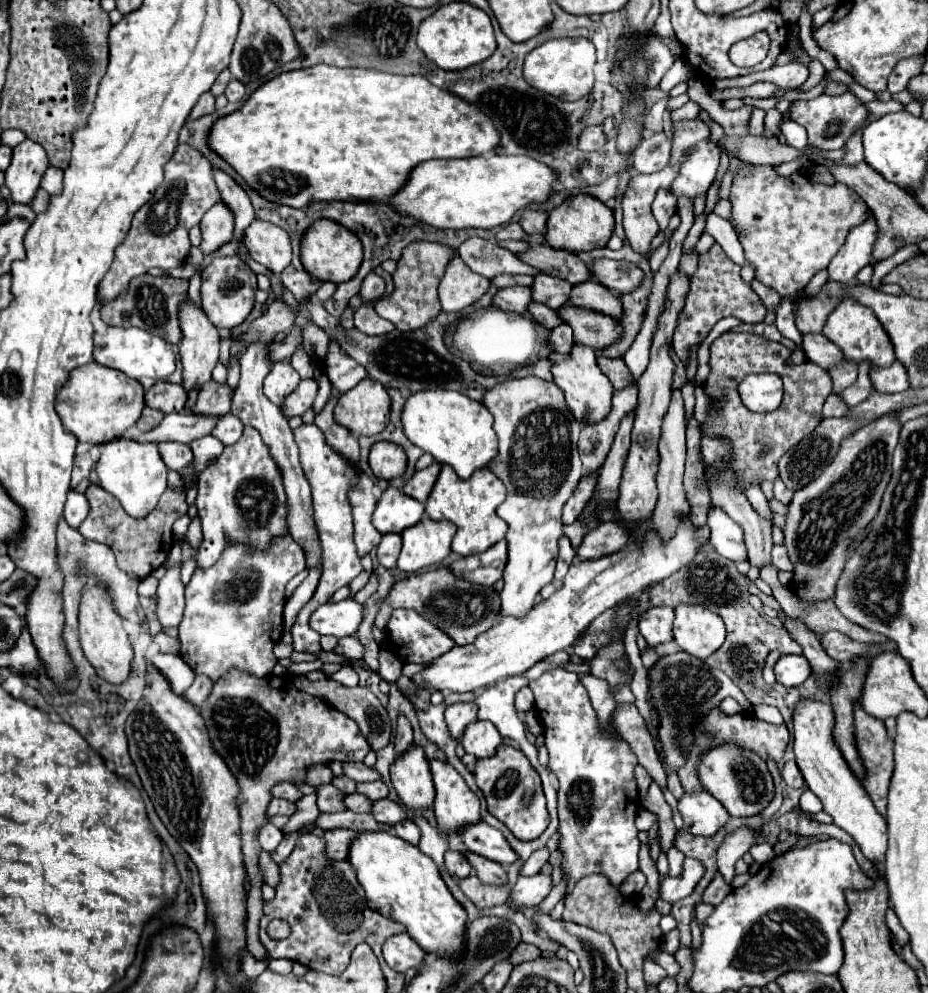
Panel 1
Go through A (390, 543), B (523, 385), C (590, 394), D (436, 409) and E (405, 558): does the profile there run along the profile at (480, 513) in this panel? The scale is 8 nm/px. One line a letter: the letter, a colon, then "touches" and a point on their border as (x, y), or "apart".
A: apart
B: touches (502, 502)
C: apart
D: touches (459, 475)
E: touches (452, 523)

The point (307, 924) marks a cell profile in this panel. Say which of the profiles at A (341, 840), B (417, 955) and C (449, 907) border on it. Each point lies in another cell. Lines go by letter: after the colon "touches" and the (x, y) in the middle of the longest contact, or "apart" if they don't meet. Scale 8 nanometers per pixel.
A: touches (326, 856)
B: touches (392, 936)
C: touches (366, 900)

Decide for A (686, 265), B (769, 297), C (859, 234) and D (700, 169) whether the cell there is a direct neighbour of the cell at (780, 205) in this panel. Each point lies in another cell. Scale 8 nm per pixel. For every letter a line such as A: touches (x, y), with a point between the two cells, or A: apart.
A: apart
B: touches (769, 286)
C: touches (845, 236)
D: apart

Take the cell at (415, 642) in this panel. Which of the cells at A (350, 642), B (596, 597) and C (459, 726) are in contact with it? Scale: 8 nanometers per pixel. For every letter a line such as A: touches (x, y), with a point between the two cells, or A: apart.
A: apart
B: touches (439, 655)
C: apart

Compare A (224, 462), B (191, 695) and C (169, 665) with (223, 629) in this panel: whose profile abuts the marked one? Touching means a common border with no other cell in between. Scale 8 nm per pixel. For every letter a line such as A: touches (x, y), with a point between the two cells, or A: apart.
A: touches (244, 545)
B: touches (206, 677)
C: touches (187, 664)

